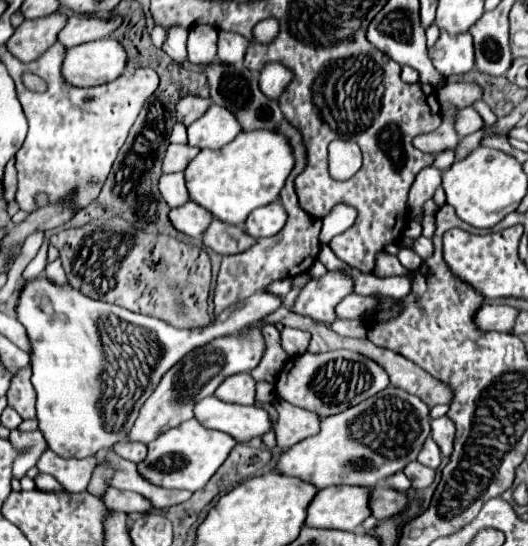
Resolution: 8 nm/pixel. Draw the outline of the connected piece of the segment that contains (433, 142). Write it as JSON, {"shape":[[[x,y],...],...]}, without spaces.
{"shape":[[[457,108],[445,112],[443,116],[443,124],[429,134],[421,134],[413,138],[413,146],[425,154],[439,154],[443,150],[455,150],[459,144],[459,136],[453,130],[453,114],[457,112]]]}

